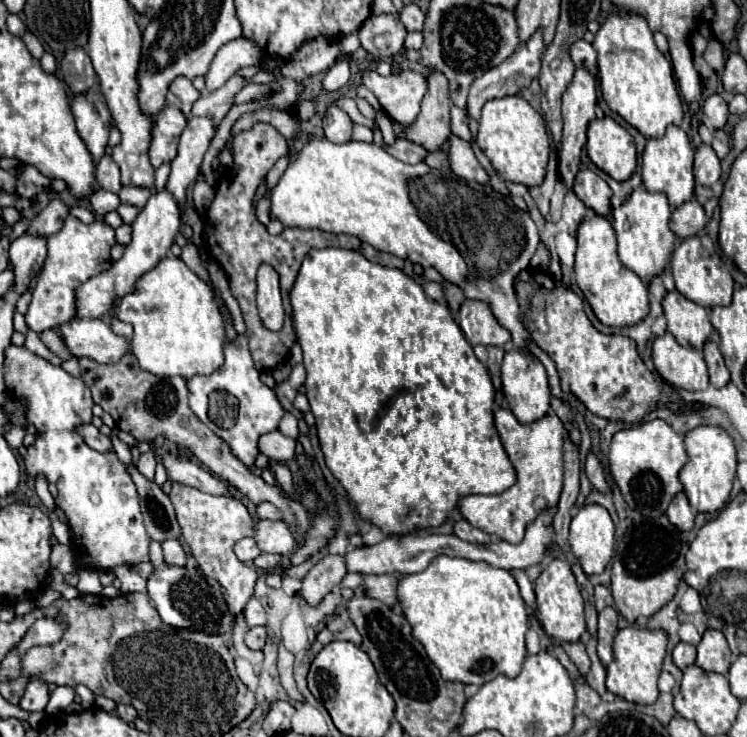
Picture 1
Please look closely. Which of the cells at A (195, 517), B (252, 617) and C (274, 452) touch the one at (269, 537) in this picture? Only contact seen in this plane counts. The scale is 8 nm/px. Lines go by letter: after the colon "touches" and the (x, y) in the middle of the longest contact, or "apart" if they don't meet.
A: touches (252, 529)
B: apart
C: apart

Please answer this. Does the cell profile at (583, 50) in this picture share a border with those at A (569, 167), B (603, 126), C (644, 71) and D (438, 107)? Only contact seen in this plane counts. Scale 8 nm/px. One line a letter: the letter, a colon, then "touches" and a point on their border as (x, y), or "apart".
A: touches (583, 68)
B: apart
C: touches (597, 54)
D: apart

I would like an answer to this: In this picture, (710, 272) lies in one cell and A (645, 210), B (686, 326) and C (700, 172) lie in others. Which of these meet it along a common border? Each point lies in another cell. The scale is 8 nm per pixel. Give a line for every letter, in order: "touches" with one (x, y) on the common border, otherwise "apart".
A: touches (671, 254)
B: touches (690, 300)
C: apart

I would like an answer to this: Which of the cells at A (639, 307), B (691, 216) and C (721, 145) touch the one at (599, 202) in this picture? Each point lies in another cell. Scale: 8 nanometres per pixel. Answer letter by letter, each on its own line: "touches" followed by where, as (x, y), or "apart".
A: touches (604, 216)
B: apart
C: apart

